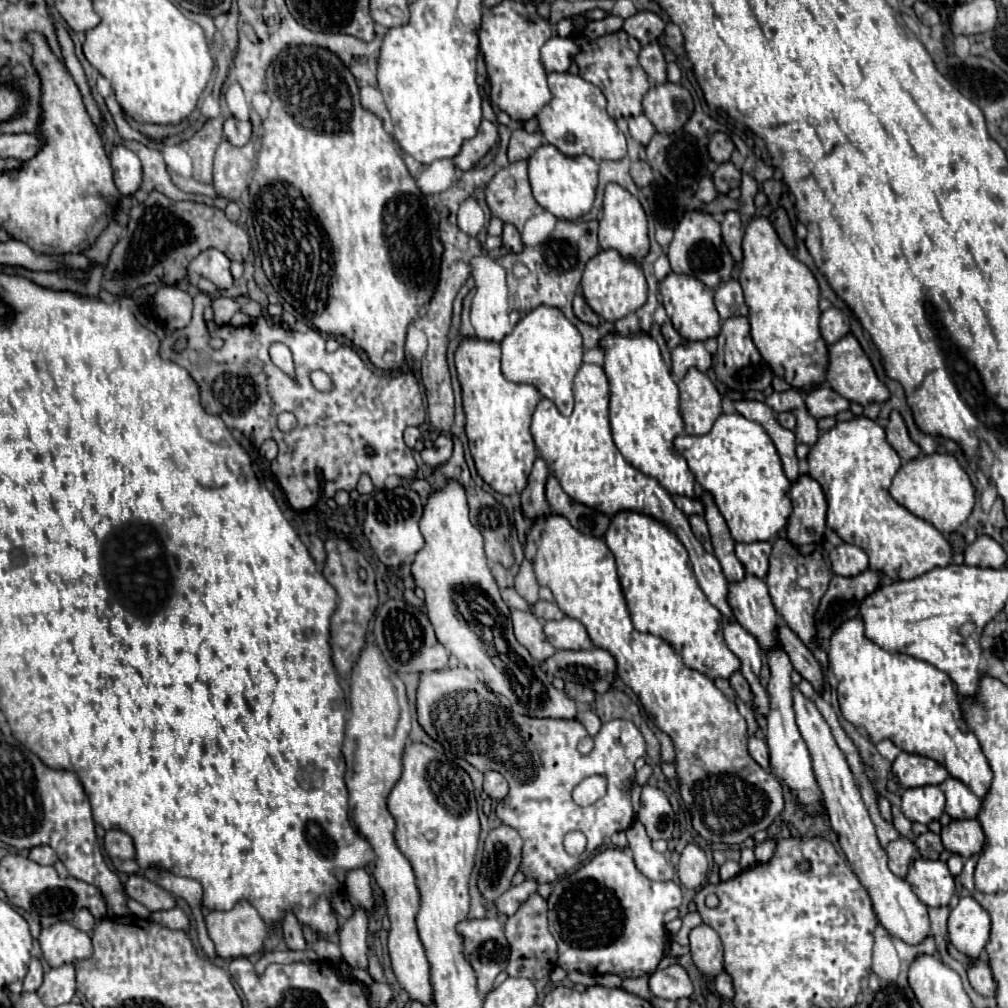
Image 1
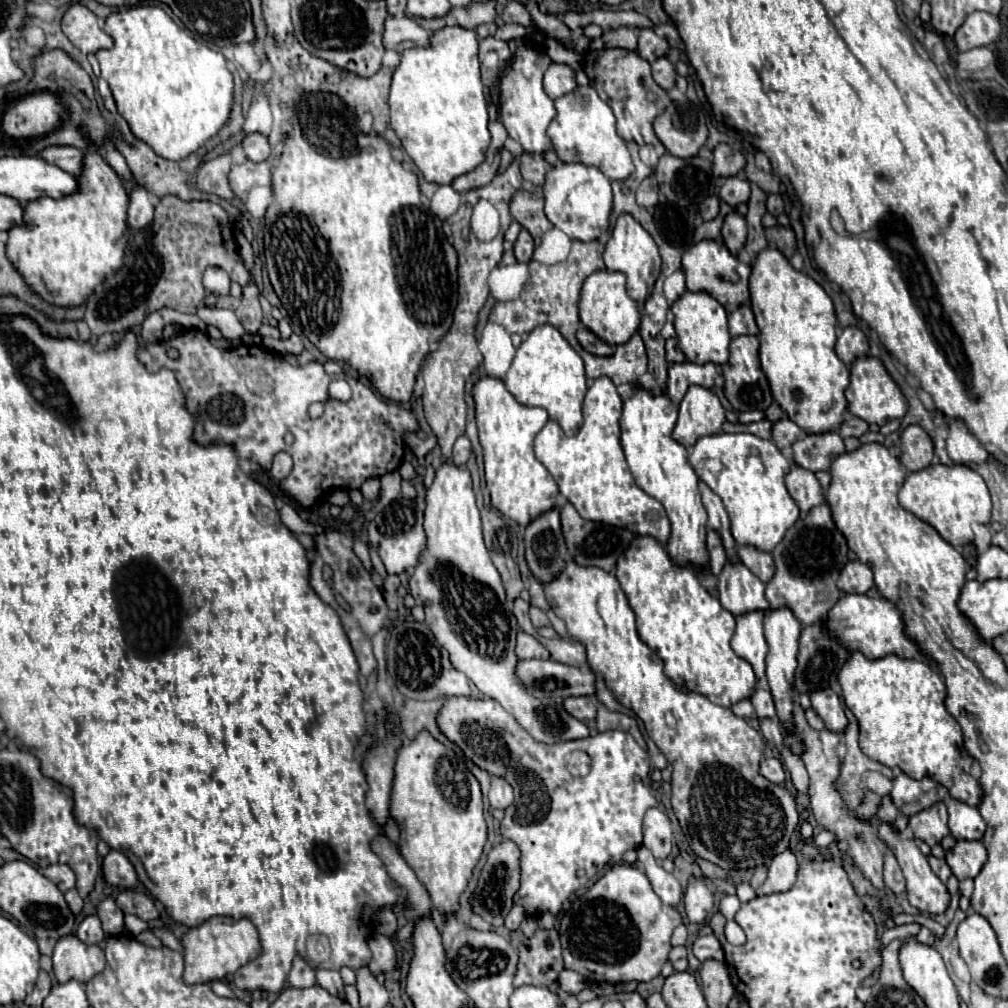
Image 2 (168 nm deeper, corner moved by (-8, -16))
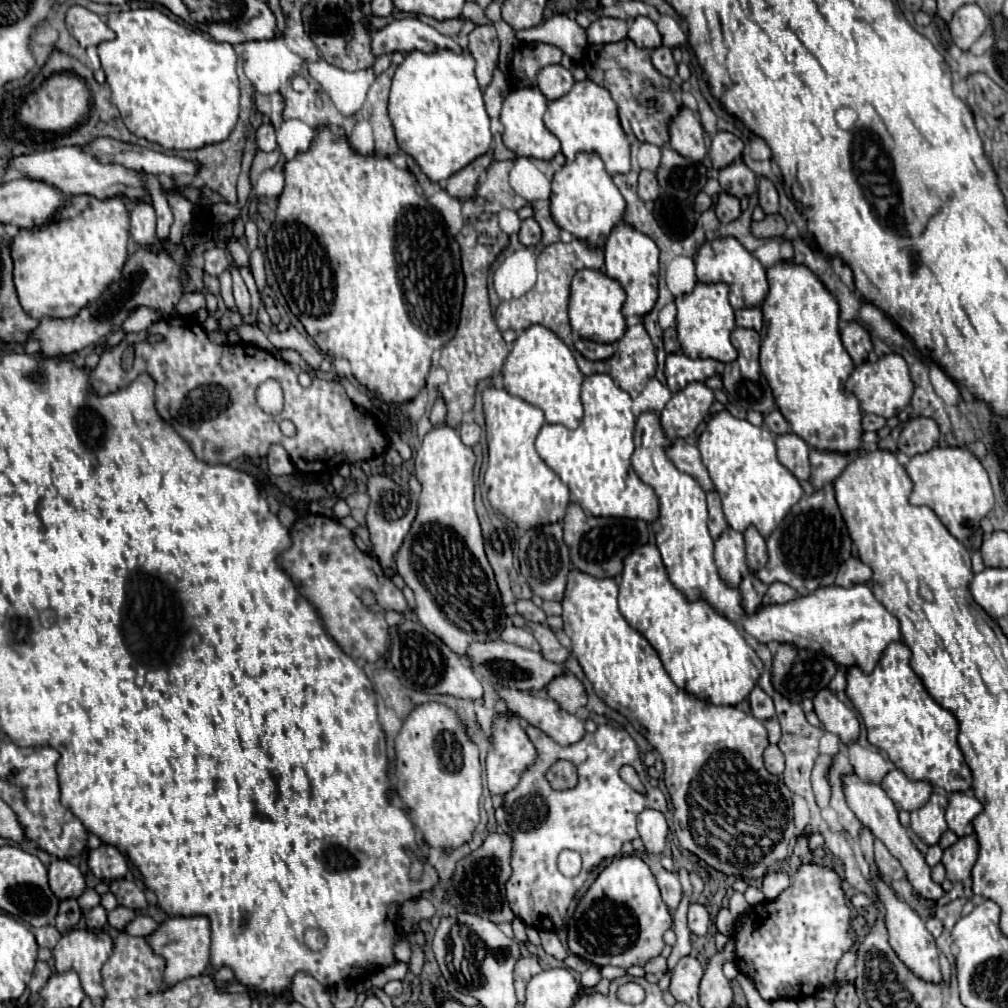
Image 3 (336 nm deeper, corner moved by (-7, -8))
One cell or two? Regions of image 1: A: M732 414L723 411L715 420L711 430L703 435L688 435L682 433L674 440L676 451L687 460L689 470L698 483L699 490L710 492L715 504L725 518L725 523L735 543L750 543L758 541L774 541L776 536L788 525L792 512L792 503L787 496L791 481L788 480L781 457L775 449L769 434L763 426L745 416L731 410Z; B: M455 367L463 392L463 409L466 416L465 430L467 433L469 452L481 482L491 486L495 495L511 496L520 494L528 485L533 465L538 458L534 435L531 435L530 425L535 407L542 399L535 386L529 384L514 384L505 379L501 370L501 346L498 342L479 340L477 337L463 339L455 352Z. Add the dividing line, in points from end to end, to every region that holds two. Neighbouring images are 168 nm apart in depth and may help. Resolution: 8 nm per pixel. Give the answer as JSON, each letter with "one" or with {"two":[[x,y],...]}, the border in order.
{"A":"one","B":"one"}

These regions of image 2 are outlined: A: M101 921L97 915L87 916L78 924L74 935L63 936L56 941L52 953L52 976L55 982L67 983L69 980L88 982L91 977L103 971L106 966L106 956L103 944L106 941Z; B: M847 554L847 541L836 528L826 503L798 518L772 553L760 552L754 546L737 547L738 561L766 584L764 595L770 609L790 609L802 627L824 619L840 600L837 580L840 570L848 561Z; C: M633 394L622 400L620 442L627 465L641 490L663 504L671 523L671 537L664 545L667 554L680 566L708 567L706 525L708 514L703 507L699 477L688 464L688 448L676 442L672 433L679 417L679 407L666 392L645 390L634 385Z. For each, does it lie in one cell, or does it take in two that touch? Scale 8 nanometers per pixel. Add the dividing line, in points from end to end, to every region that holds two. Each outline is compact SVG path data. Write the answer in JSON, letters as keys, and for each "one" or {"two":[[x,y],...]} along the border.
{"A":{"two":[[74,935],[87,944],[99,944],[102,946]]},"B":{"two":[[772,553],[775,571],[766,584]]},"C":"one"}

